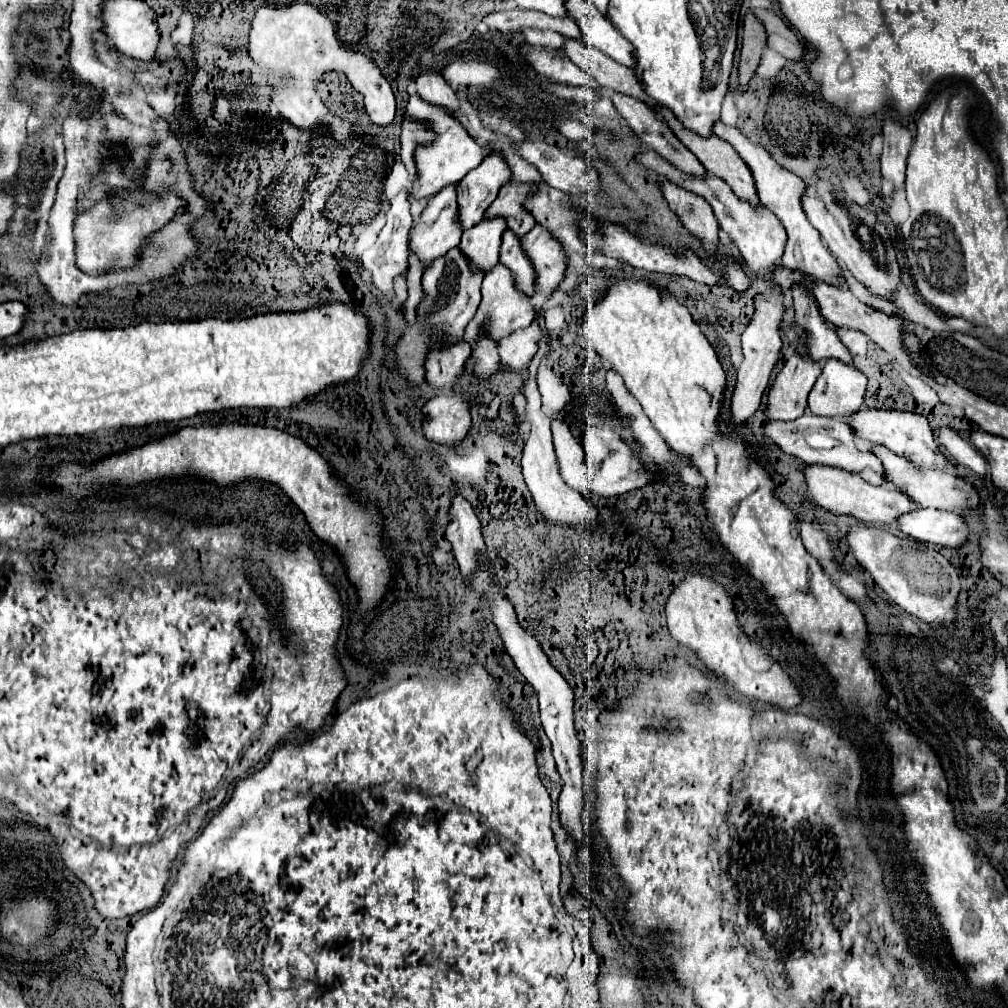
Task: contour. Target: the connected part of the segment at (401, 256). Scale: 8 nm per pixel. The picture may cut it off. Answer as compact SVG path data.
M402 189L394 199L392 199L392 205L390 205L390 211L388 211L388 219L386 219L386 225L382 227L382 231L378 233L378 239L376 243L364 251L360 255L360 261L362 265L372 273L372 281L374 285L380 289L382 295L386 297L394 297L394 289L392 289L392 279L394 275L398 273L404 273L408 269L408 237L410 237L410 227L412 227L412 215L410 215L410 199L408 199L408 191Z

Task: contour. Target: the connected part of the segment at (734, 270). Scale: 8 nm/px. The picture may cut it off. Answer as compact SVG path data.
M726 263L724 273L726 273L726 275L724 275L724 277L726 277L726 285L734 287L736 291L746 291L746 289L750 287L748 277L746 277L746 273L740 269L740 265L736 265L736 263Z

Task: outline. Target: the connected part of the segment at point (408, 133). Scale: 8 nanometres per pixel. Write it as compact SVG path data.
M410 119L402 121L402 161L410 173L410 183L418 179L418 169L414 167L414 147L418 147L418 143L426 143L426 139L430 139L430 131L414 131L414 127L410 127Z

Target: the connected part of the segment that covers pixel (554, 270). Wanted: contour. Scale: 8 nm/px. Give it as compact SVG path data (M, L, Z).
M538 223L522 239L522 247L536 269L536 287L544 293L552 293L566 277L566 251L550 231L542 231Z

